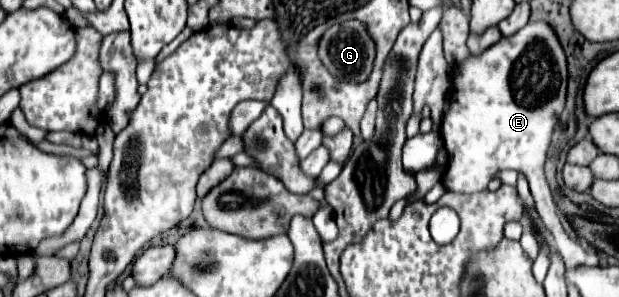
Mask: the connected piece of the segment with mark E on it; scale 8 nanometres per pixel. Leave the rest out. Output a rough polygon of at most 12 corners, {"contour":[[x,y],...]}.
{"contour":[[526,24],[454,70],[446,190],[512,168],[566,268],[598,266],[544,178],[564,50]]}

